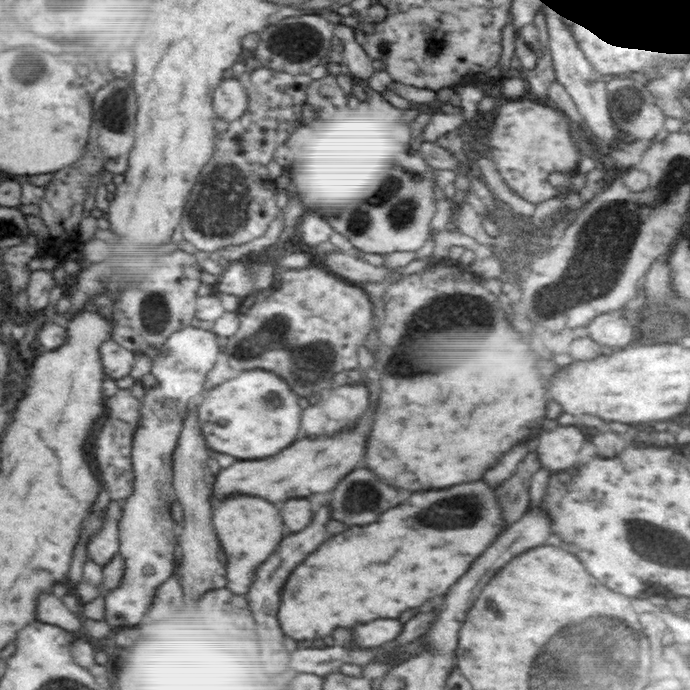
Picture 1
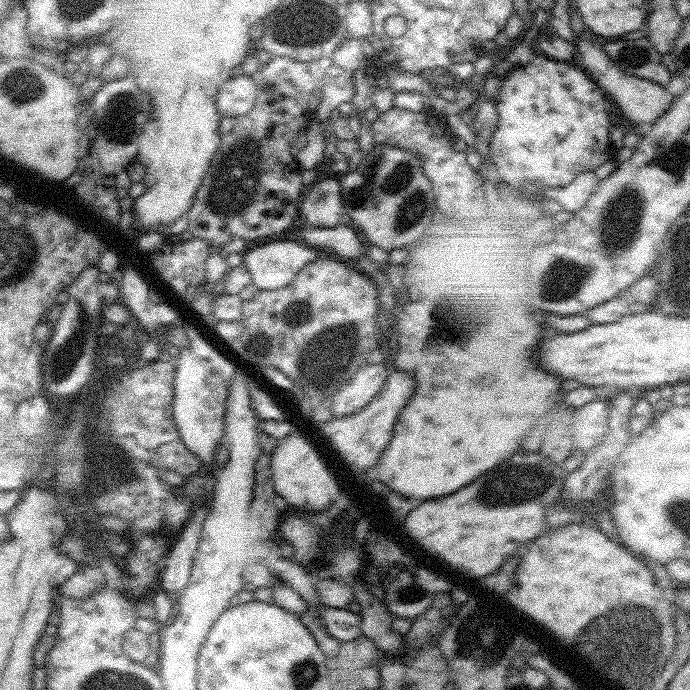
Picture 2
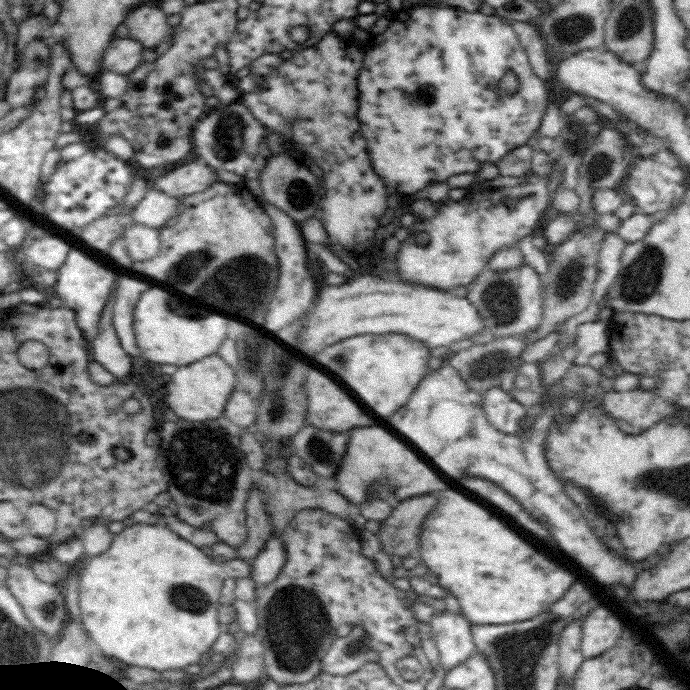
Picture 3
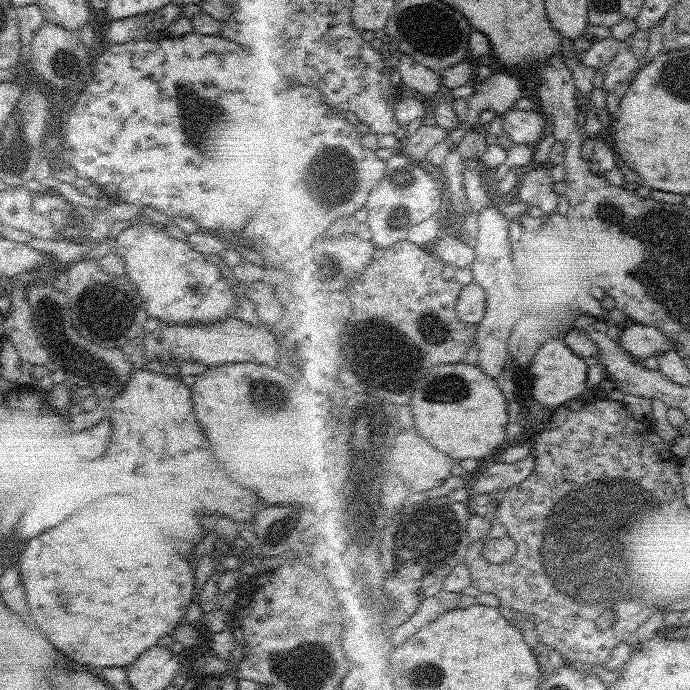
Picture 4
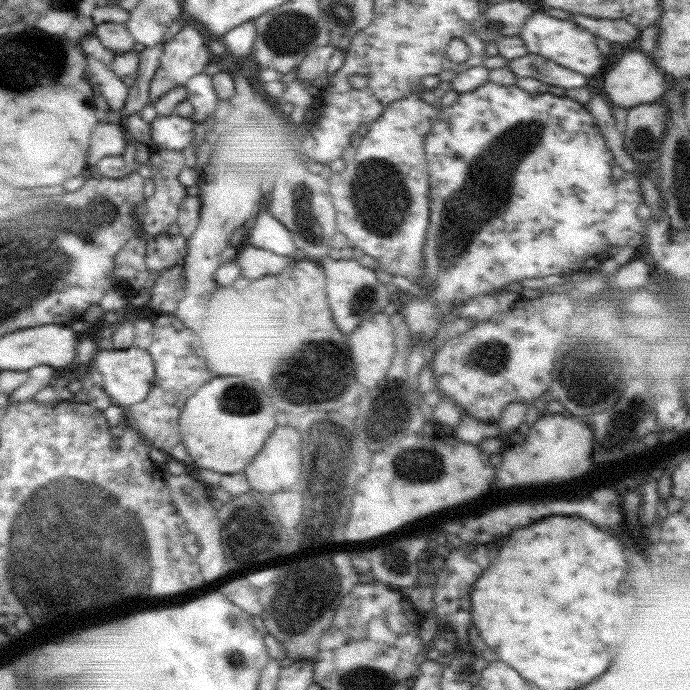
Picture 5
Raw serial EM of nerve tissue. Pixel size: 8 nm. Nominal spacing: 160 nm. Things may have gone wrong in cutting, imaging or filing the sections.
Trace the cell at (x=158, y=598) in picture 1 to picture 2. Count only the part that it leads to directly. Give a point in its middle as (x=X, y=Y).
(x=217, y=577)

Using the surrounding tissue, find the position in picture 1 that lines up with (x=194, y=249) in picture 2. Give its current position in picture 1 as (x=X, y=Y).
(x=185, y=252)

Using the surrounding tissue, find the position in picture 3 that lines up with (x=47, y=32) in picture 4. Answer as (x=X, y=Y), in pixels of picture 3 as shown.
(x=586, y=14)

